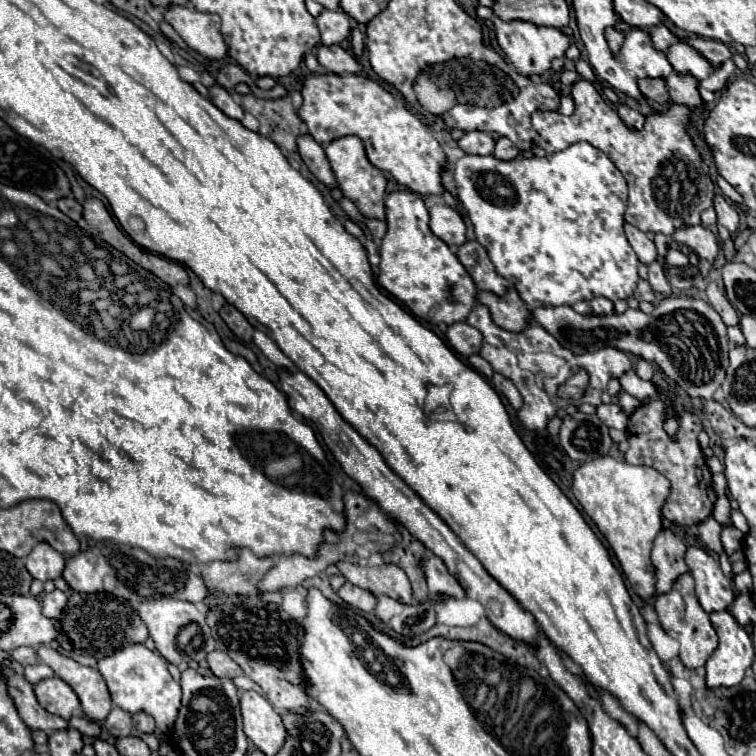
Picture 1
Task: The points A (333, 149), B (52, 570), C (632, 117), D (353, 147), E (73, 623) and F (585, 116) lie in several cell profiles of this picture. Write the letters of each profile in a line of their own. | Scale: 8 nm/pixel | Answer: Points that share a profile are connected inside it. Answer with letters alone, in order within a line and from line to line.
A D
B
C
E
F

